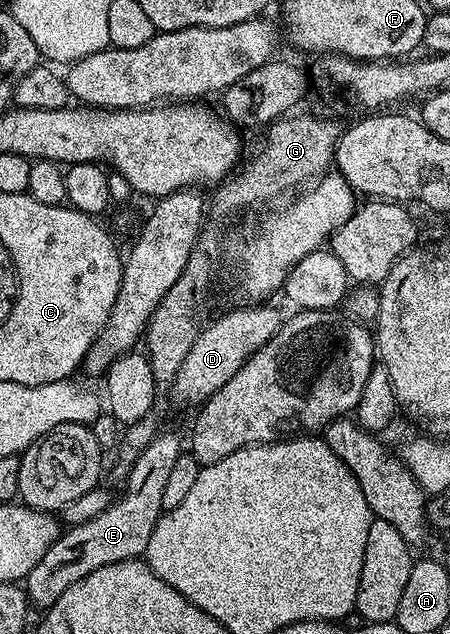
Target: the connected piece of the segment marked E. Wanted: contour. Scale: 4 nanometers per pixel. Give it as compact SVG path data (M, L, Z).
M161 432L156 439L130 464L132 470L128 474L128 483L124 486L124 495L117 497L94 520L86 520L86 524L67 527L59 540L50 544L50 552L30 568L26 579L28 601L40 612L47 612L50 607L74 584L78 584L90 572L98 568L106 568L106 564L118 564L131 558L140 558L146 544L150 544L150 536L158 524L162 508L162 491L166 488L174 460L182 453L180 438L176 434Z

